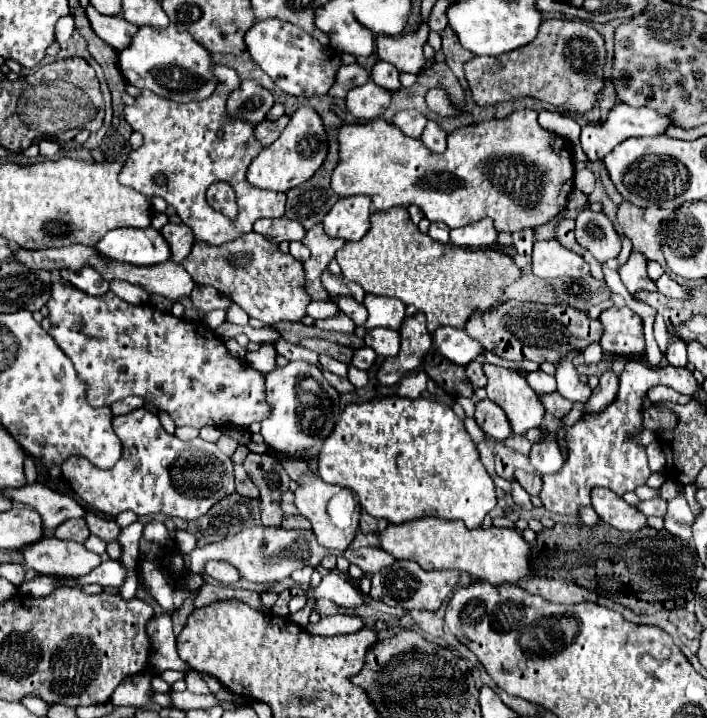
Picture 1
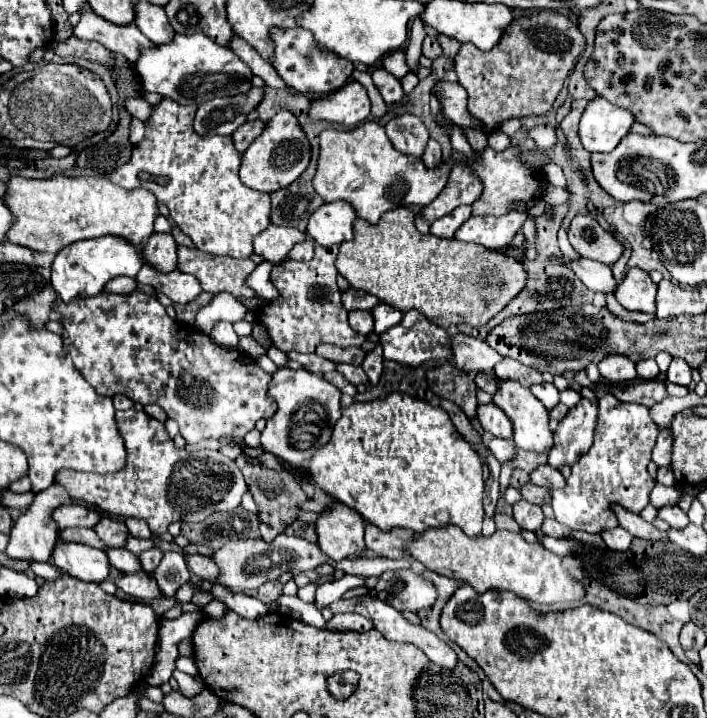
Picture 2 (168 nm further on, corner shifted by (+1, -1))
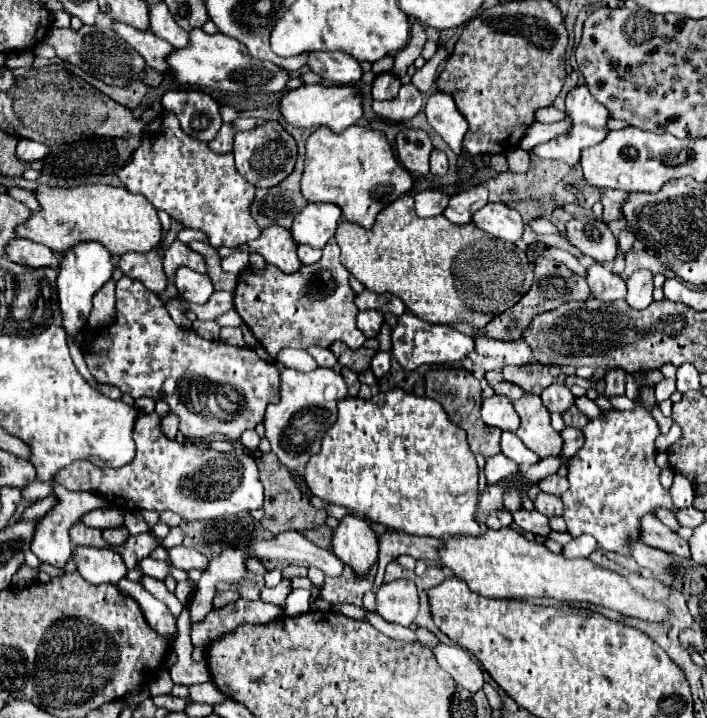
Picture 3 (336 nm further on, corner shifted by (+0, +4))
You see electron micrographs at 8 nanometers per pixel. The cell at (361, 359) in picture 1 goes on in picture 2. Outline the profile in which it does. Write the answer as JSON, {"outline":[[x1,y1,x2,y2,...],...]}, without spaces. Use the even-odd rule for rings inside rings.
{"outline":[[375,345,375,349,365,355,365,361,361,363,361,367,367,373,369,383,375,385,379,381,379,377,381,377,381,371,383,371,383,355,381,355,381,347,379,345]]}

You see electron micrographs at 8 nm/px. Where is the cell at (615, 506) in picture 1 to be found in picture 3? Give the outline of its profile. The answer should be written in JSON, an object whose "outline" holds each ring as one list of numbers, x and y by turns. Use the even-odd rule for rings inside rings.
{"outline":[[646,514,642,518,642,540,648,546,660,548,668,554,674,554,678,558,690,558,690,546,688,540,680,538,676,532,666,528,656,516]]}

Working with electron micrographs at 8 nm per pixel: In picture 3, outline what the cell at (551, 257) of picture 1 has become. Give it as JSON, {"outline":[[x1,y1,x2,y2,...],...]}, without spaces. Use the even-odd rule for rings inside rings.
{"outline":[[598,262,588,268,588,286,594,296,604,302,614,302,626,296,626,282]]}

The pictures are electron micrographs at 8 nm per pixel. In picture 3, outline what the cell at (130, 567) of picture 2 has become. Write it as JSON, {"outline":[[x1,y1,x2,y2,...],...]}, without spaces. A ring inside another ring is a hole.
{"outline":[[144,558,144,560,140,560,140,568,144,570,146,576,158,578,158,580,164,580,166,576,172,576,176,582,180,582,182,576,186,574,186,572,182,572,182,570,172,568,168,562,158,562,158,560,152,560,152,558]]}

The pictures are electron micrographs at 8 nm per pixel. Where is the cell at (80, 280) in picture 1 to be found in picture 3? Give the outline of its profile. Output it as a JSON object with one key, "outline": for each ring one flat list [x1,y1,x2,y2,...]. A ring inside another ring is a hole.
{"outline":[[82,242,62,256,58,272,58,300,62,312,62,328,66,330,66,336,74,338,86,326,92,308,92,296,110,280,112,270,114,270,112,254,98,242]]}

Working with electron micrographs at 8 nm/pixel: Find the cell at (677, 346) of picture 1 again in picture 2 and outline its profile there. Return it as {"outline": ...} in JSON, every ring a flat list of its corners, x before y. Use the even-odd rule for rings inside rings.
{"outline":[[675,357,667,369,667,381,669,383,679,383,679,385,689,385,691,383,691,369,685,359]]}

